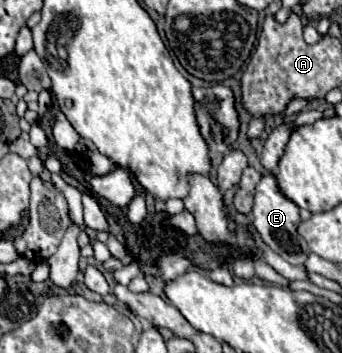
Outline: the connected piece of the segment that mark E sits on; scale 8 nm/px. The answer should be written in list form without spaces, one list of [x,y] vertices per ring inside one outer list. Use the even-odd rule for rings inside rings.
[[[272,174],[262,176],[262,180],[256,186],[256,194],[254,194],[254,208],[252,208],[252,226],[260,232],[262,240],[276,252],[280,254],[286,262],[294,264],[294,266],[304,266],[304,262],[310,256],[308,250],[308,242],[304,242],[304,238],[300,238],[298,234],[298,226],[300,226],[300,210],[294,202],[290,202],[278,188],[276,180]]]

